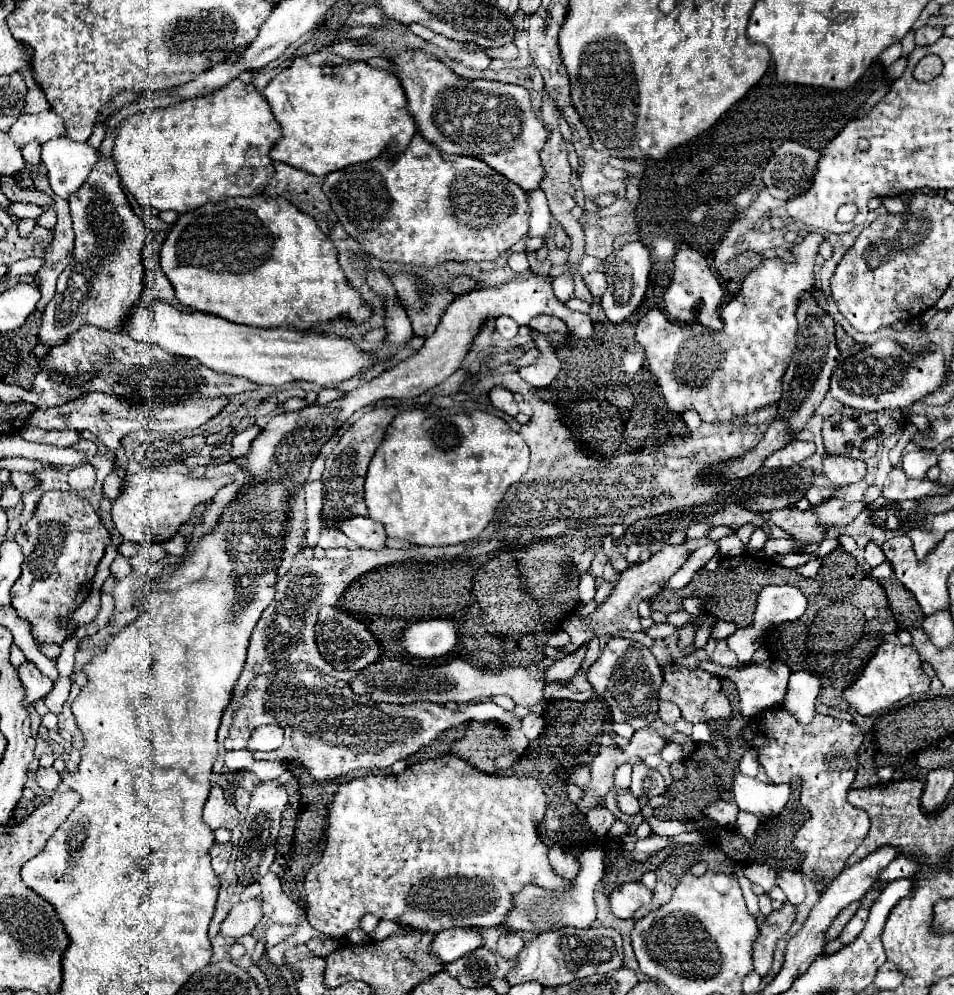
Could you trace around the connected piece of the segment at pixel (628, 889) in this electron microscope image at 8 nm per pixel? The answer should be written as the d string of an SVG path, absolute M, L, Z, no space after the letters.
M640 881L620 885L616 891L610 893L610 903L612 903L612 913L620 919L630 919L636 909L642 905L648 905L652 899L650 889L646 889Z

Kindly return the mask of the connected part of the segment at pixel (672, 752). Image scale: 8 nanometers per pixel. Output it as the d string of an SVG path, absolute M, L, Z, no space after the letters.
M666 743L660 755L662 755L662 759L664 759L664 761L672 763L672 761L678 761L678 759L682 757L682 751L680 751L680 747L678 747L676 743Z

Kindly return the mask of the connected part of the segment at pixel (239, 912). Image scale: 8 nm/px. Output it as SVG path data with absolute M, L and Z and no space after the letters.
M252 897L244 903L236 903L220 925L220 933L232 937L242 937L244 933L250 933L262 919L262 901L262 897Z

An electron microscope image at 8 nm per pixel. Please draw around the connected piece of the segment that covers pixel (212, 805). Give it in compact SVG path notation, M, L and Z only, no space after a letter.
M212 787L210 797L204 805L204 823L212 829L218 829L218 827L234 829L236 827L238 811L236 807L230 807L228 801L224 799L222 787Z

